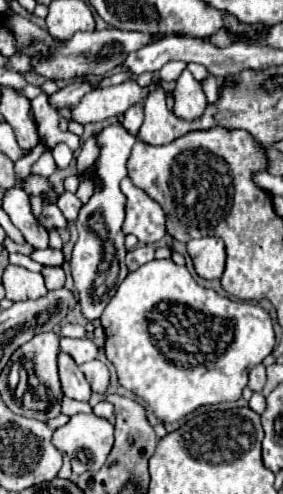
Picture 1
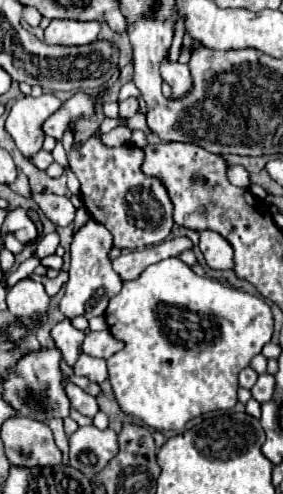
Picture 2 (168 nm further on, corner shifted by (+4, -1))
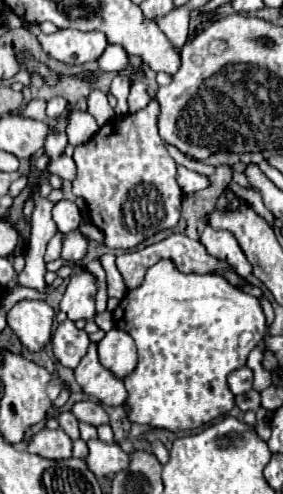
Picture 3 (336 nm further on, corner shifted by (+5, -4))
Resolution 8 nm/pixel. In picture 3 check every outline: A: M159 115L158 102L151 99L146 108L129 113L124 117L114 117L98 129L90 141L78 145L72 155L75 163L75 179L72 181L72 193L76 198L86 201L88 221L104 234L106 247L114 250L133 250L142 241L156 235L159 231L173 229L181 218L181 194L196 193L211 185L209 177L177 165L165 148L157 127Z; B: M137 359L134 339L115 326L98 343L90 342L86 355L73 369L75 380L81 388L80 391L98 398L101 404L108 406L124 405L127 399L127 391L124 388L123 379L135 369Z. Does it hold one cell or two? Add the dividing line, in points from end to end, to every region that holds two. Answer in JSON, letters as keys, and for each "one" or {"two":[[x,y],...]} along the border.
{"A":{"two":[[177,165],[175,167],[175,181],[182,192]]},"B":{"two":[[97,343],[95,345],[97,359],[122,380]]}}

